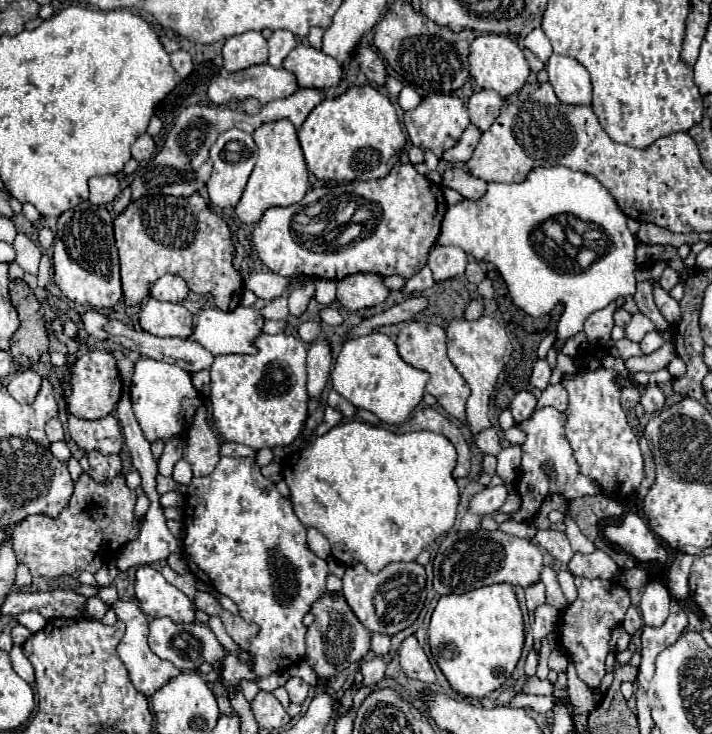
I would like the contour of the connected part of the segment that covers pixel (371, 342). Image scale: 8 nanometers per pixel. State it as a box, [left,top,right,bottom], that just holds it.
[332,333,428,423]

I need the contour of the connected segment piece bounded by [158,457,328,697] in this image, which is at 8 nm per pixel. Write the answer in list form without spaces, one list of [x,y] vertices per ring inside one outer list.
[[[222,457],[222,459],[218,461],[218,465],[216,465],[216,469],[214,469],[210,475],[206,475],[206,477],[194,477],[190,485],[180,485],[180,483],[176,483],[172,477],[162,477],[162,475],[158,475],[158,491],[160,491],[160,493],[166,493],[166,491],[178,491],[178,493],[186,495],[188,501],[190,501],[192,517],[186,517],[186,519],[184,519],[186,525],[188,525],[188,533],[185,533],[184,543],[182,543],[182,555],[184,555],[184,559],[188,561],[188,569],[190,569],[190,573],[192,573],[194,577],[198,577],[200,581],[210,583],[218,593],[228,595],[228,597],[238,605],[238,609],[240,609],[240,617],[244,617],[244,621],[260,625],[260,631],[252,637],[252,641],[250,641],[250,649],[246,651],[246,653],[248,653],[246,663],[242,663],[242,661],[238,659],[238,655],[226,651],[228,657],[224,657],[222,679],[226,681],[226,685],[228,685],[228,689],[230,689],[230,697],[232,697],[234,693],[240,691],[240,681],[242,681],[242,679],[246,679],[246,681],[258,681],[258,679],[268,677],[268,675],[274,673],[274,671],[282,671],[284,667],[288,667],[288,665],[292,665],[292,663],[296,663],[296,661],[302,661],[302,659],[304,659],[304,635],[306,635],[306,625],[302,623],[302,619],[304,619],[306,613],[310,613],[312,605],[314,605],[316,601],[320,601],[320,599],[326,595],[328,565],[326,565],[324,559],[316,557],[316,555],[310,551],[310,547],[308,547],[308,543],[306,543],[306,529],[300,525],[298,517],[294,515],[292,501],[290,501],[288,497],[280,495],[278,489],[276,489],[276,485],[260,473],[260,467],[256,465],[256,459],[254,459],[254,457]]]

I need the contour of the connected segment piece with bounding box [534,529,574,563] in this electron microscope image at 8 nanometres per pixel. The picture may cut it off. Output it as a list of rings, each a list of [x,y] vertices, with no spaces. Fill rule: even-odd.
[[[546,529],[546,531],[538,531],[534,541],[546,549],[552,557],[556,557],[558,561],[562,563],[568,563],[570,557],[574,555],[574,551],[570,549],[570,541],[566,537],[566,533],[558,533],[558,531],[552,531],[552,529]]]

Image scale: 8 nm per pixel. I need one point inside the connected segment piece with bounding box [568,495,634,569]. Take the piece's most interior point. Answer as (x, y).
(590, 513)

